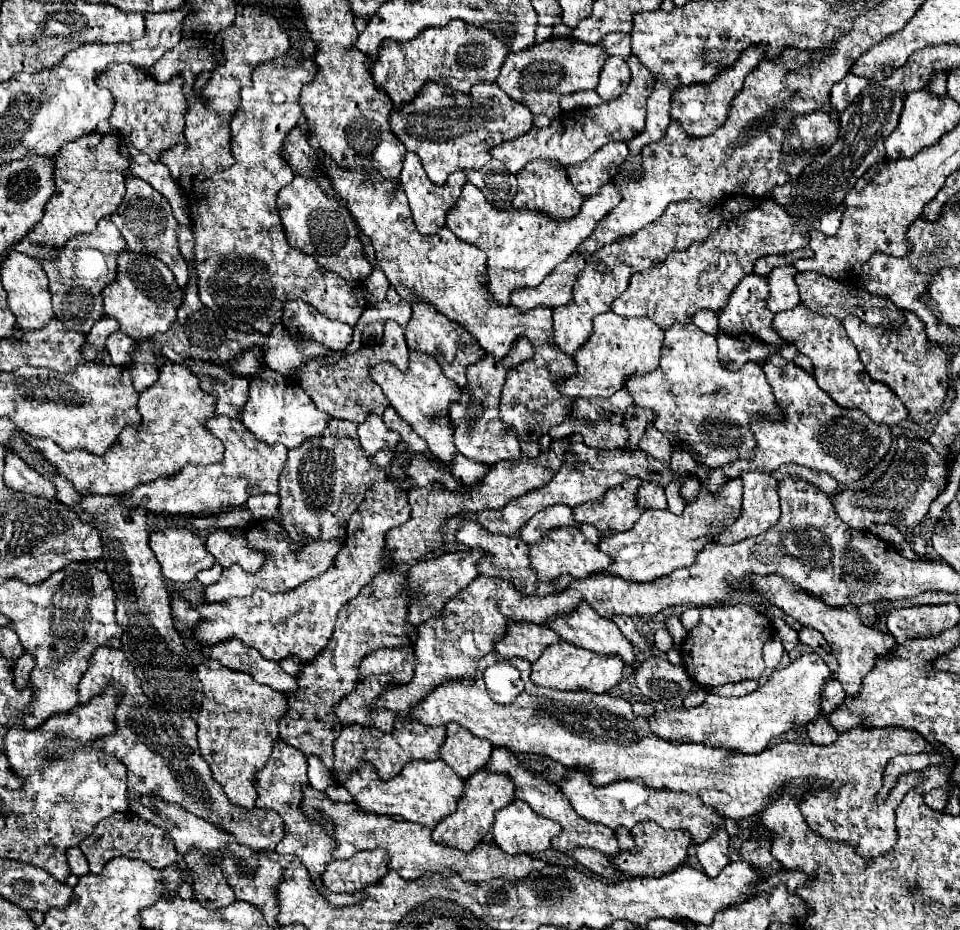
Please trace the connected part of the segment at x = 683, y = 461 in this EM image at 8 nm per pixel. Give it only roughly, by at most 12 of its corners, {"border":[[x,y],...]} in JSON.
{"border":[[675,449],[671,457],[671,469],[679,475],[691,475],[695,459]]}

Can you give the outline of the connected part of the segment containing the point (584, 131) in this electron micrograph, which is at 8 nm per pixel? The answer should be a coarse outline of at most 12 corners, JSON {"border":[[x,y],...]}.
{"border":[[635,55],[609,103],[563,111],[493,147],[517,175],[533,159],[581,163],[643,131],[655,75]]}

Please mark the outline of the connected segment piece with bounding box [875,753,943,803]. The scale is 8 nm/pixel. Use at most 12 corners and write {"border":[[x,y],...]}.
{"border":[[935,753],[897,755],[885,769],[883,789],[875,795],[883,803],[897,785],[897,777],[941,765]]}

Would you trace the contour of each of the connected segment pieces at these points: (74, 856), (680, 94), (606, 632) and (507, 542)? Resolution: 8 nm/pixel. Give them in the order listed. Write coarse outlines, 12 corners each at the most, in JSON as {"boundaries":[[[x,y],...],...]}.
{"boundaries":[[[79,847],[67,851],[71,873],[89,873],[87,859]],[[763,45],[743,51],[711,85],[677,87],[671,119],[693,139],[729,115]],[[587,603],[549,627],[571,645],[619,655],[627,667],[633,647],[613,621]],[[465,519],[457,541],[486,552],[480,575],[501,577],[524,595],[557,593],[537,579],[529,547],[517,537],[495,535]]]}

